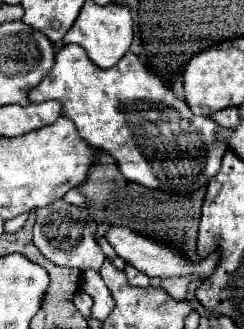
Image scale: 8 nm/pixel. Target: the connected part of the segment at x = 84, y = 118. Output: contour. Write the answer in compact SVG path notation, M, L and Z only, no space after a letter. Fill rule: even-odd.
M78 45L60 47L56 53L56 67L52 67L52 75L44 77L42 83L30 91L30 101L60 101L64 105L64 117L74 121L80 137L88 145L110 153L120 173L128 181L170 193L190 193L206 187L206 183L220 171L220 159L226 151L224 139L216 137L220 125L210 117L192 115L192 111L188 111L188 105L178 99L158 75L154 75L146 65L142 65L142 61L134 53L128 51L110 69L96 67L88 59L86 51Z

